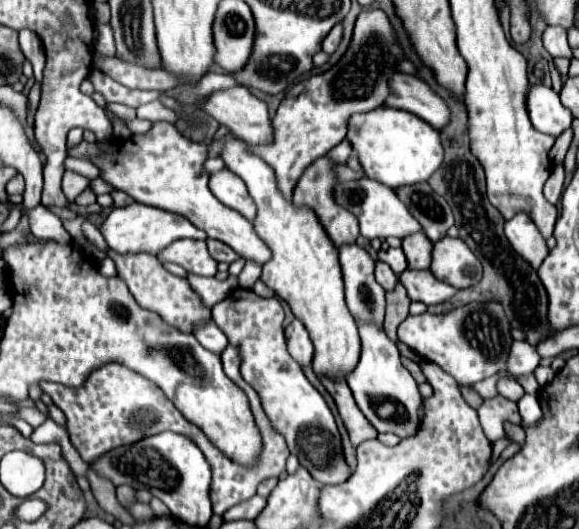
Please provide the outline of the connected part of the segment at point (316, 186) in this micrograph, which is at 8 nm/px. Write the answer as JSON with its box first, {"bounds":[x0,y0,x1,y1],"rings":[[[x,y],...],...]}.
{"bounds":[294,157,358,247],"rings":[[[320,157],[314,163],[310,163],[306,167],[306,173],[302,173],[302,177],[296,183],[294,201],[296,201],[296,205],[310,205],[310,209],[314,209],[314,213],[318,213],[318,219],[322,221],[322,225],[326,225],[326,233],[330,233],[330,239],[334,239],[334,245],[338,247],[338,245],[344,245],[346,241],[356,241],[358,219],[346,207],[338,205],[334,199],[334,187],[338,185],[336,165],[340,165],[340,163],[332,161],[330,157]]]}

